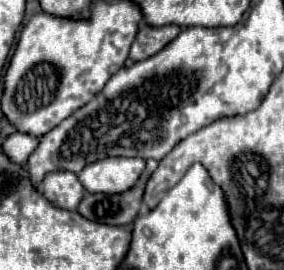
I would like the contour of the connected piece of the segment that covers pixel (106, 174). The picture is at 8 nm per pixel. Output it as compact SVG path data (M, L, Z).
M106 158L94 164L88 164L80 174L82 186L96 194L118 194L136 186L142 172L146 168L146 160L128 160L128 158Z

